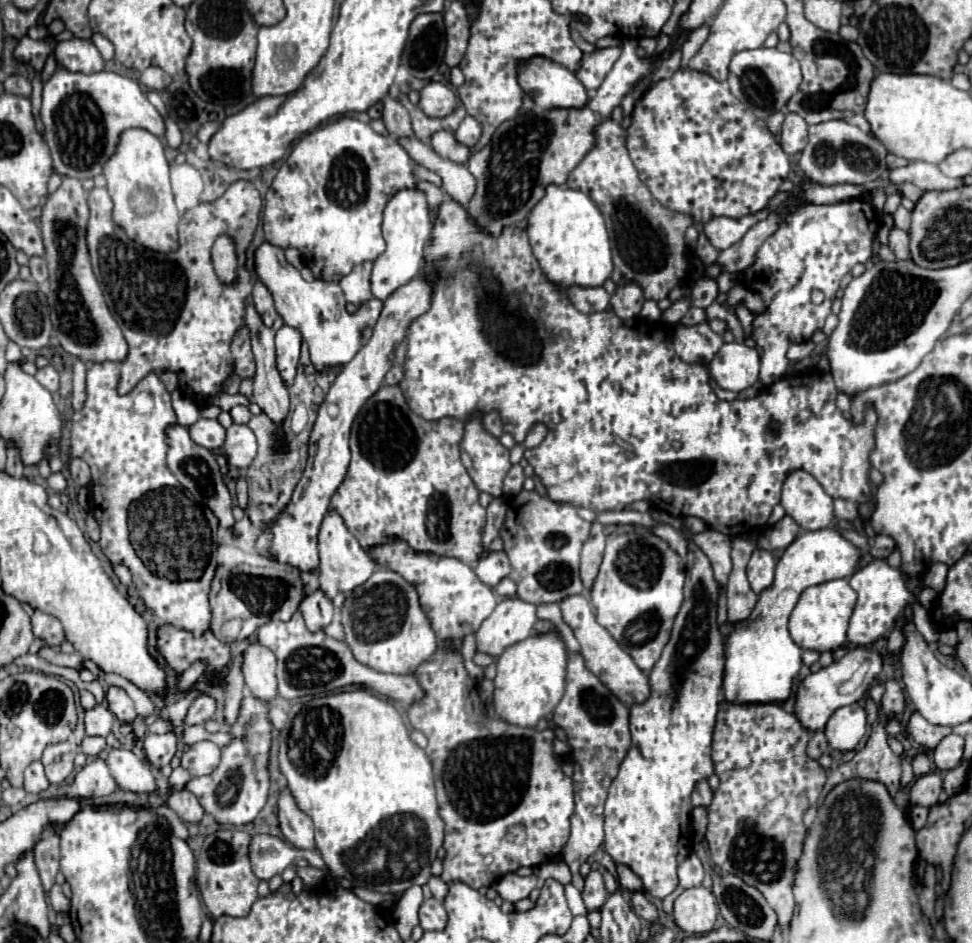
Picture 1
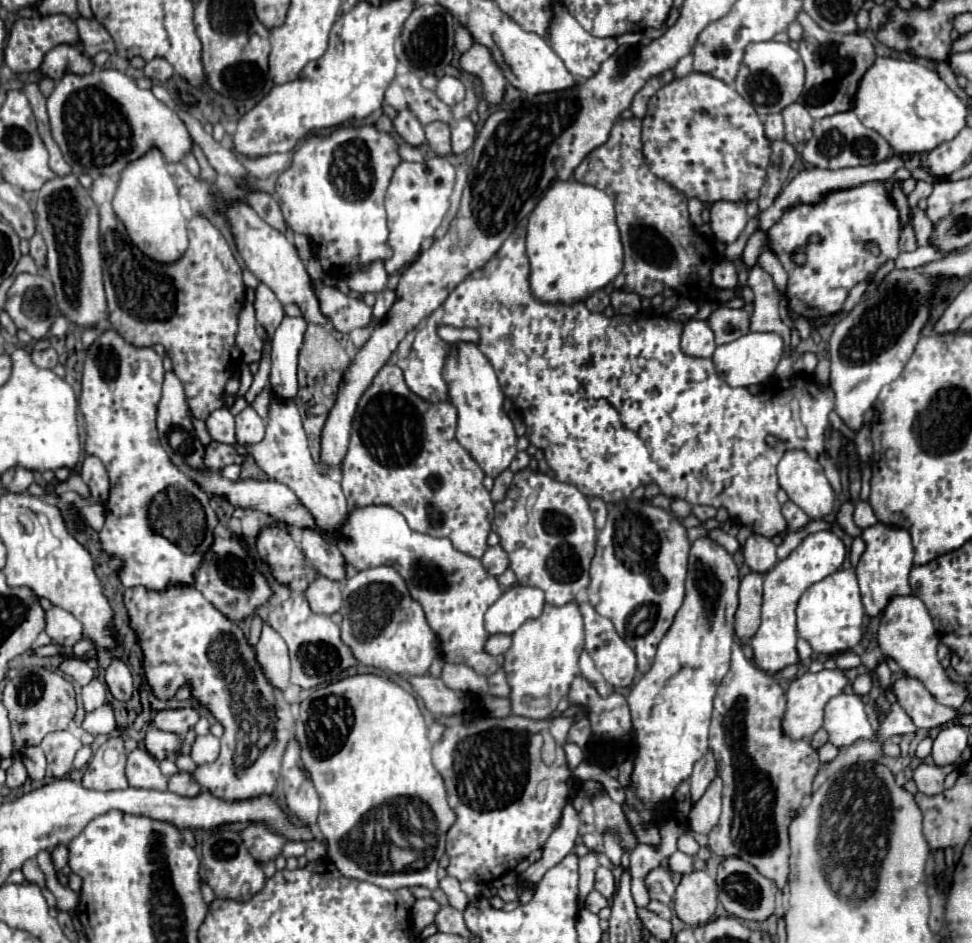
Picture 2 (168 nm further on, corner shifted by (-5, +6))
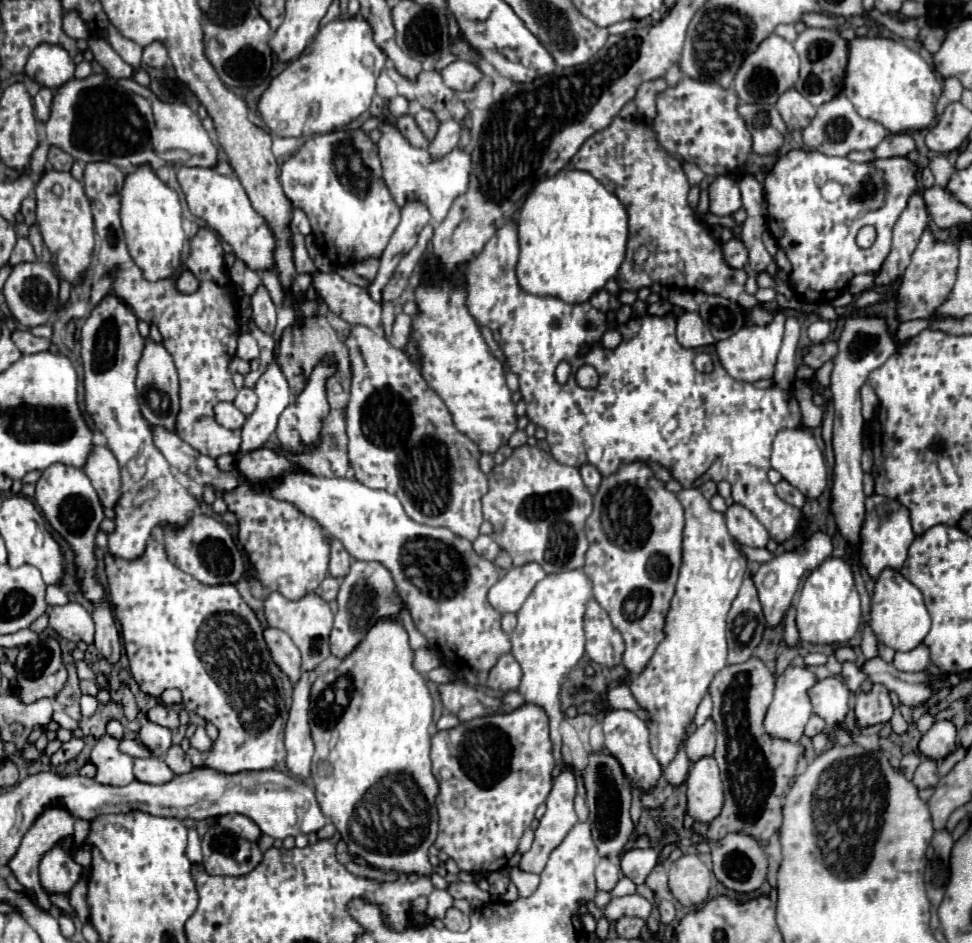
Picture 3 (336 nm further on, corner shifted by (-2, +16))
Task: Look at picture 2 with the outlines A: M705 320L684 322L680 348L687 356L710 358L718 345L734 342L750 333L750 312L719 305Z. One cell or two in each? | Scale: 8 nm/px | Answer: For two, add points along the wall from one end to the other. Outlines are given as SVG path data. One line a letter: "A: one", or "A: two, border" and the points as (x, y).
A: two, border (706, 321), (714, 333), (714, 340), (718, 344)

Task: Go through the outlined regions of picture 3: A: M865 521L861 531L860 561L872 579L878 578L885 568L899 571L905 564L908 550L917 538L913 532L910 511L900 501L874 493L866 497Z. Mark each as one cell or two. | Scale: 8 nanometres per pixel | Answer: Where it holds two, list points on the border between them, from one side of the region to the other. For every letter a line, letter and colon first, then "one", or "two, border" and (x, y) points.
A: one

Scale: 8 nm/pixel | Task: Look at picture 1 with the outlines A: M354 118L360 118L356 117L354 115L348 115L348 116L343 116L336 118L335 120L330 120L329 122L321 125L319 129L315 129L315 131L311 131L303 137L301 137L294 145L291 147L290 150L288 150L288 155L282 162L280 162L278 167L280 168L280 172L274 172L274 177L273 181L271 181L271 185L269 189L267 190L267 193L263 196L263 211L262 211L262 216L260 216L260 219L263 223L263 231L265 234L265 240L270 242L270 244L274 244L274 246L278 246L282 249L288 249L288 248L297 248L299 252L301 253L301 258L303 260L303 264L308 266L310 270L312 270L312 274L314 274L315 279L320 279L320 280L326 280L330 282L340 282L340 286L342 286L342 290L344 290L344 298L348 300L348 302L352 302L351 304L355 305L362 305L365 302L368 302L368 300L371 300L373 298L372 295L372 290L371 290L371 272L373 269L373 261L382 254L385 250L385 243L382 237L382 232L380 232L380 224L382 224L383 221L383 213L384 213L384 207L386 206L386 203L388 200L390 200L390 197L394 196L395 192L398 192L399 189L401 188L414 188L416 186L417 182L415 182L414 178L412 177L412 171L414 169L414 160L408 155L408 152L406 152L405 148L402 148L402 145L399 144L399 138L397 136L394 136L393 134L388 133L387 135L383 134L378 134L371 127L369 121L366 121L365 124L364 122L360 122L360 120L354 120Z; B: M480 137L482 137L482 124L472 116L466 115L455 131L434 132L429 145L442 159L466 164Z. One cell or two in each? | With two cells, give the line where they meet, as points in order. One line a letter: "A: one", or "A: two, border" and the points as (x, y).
A: two, border (372, 261), (367, 260), (358, 263), (339, 281)
B: two, border (454, 131), (454, 138), (471, 149)

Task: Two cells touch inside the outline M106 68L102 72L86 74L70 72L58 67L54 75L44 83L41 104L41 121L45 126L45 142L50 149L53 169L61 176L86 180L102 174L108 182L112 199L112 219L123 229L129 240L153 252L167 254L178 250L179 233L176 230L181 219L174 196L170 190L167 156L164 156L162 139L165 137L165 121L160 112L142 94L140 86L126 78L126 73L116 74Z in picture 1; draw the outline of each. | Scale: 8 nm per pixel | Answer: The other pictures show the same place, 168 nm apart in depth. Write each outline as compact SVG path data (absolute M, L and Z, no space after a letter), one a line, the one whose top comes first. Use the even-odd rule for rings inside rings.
M58 67L54 75L44 83L41 104L41 121L45 126L45 142L50 149L53 160L53 169L61 176L86 180L96 178L102 174L102 166L110 160L120 143L122 133L126 129L140 128L157 138L165 137L165 121L160 112L142 94L140 86L126 78L126 73L116 74L106 68L102 72L86 74L82 72L70 72L65 68Z
M130 128L122 133L116 152L104 164L114 223L123 229L129 240L161 254L175 252L180 246L176 226L181 217L170 190L166 158L162 139L144 129Z

